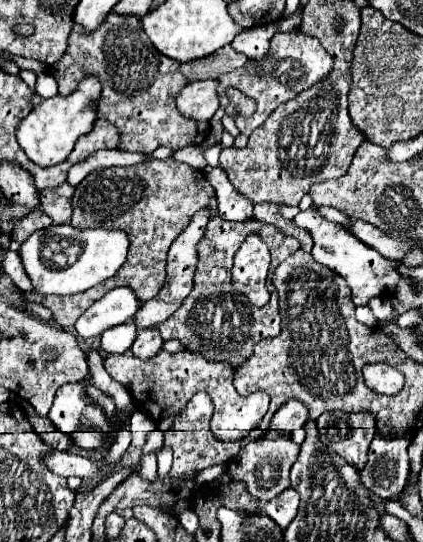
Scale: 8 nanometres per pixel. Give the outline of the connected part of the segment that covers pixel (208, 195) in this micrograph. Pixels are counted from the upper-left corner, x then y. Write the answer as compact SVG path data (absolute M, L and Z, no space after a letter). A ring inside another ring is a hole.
M153 159L133 167L105 167L89 173L73 193L71 225L79 229L109 227L127 231L131 237L129 257L111 279L87 289L85 293L67 297L47 295L41 303L53 313L55 323L61 327L71 327L87 307L115 287L127 285L141 303L149 301L163 287L165 257L171 243L189 225L191 217L205 207L216 213L215 189L211 189L211 183L203 177L203 171L191 169L175 159Z

